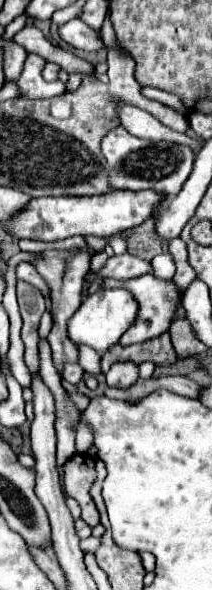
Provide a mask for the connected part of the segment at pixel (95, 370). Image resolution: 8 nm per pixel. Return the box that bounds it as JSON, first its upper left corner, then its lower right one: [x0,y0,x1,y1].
[79,345,103,375]

